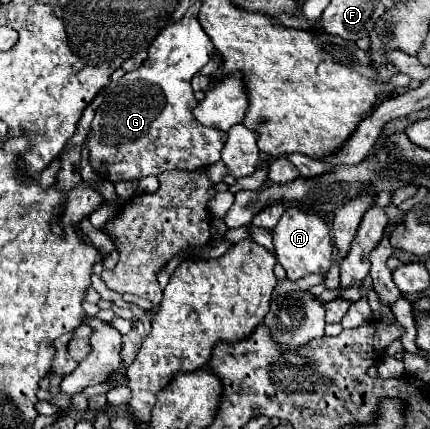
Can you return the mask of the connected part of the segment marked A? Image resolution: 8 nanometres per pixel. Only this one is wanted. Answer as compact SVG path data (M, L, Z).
M288 207L288 211L284 211L280 223L274 229L274 249L276 249L276 259L286 269L286 277L290 281L298 281L300 277L310 273L326 275L332 265L334 247L326 221L316 215L308 215L298 207Z

